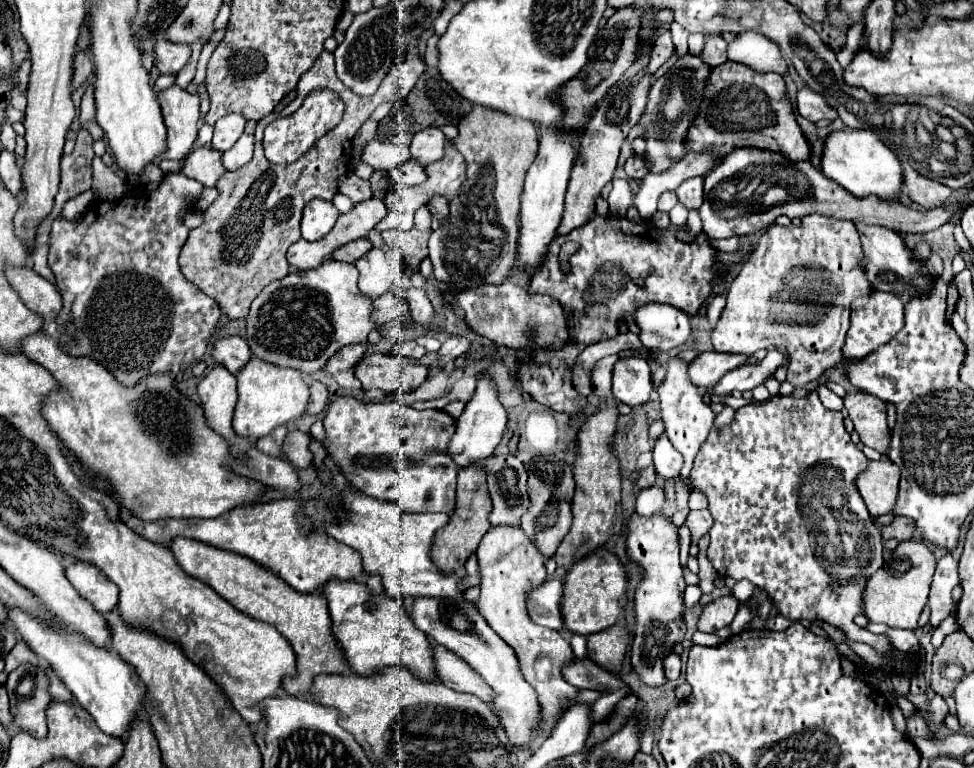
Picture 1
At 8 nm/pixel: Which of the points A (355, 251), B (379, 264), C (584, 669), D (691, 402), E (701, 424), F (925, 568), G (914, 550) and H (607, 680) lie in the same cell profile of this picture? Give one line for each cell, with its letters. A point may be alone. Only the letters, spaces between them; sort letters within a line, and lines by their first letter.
A
B
C H
D E
F G

